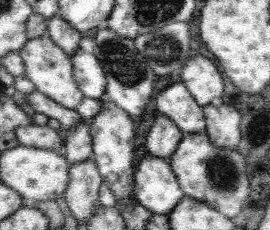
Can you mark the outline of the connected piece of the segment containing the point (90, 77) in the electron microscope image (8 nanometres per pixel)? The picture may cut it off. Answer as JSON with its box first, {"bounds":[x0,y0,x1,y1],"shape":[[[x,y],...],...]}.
{"bounds":[69,48,106,100],"shape":[[[81,48],[69,56],[73,60],[74,79],[83,96],[95,100],[105,98],[106,76],[99,59]]]}

